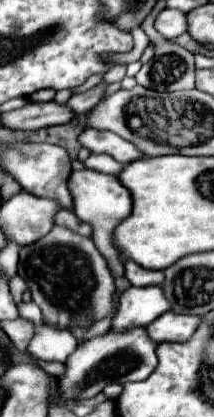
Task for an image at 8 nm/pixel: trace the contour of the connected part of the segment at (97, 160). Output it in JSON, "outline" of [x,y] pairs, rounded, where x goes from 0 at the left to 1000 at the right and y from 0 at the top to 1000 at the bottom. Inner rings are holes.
{"outline":[[[421,372],[402,386],[393,386],[393,400],[402,405],[439,405],[439,410],[467,410],[467,415],[551,415],[579,396],[533,386],[514,372]]]}

